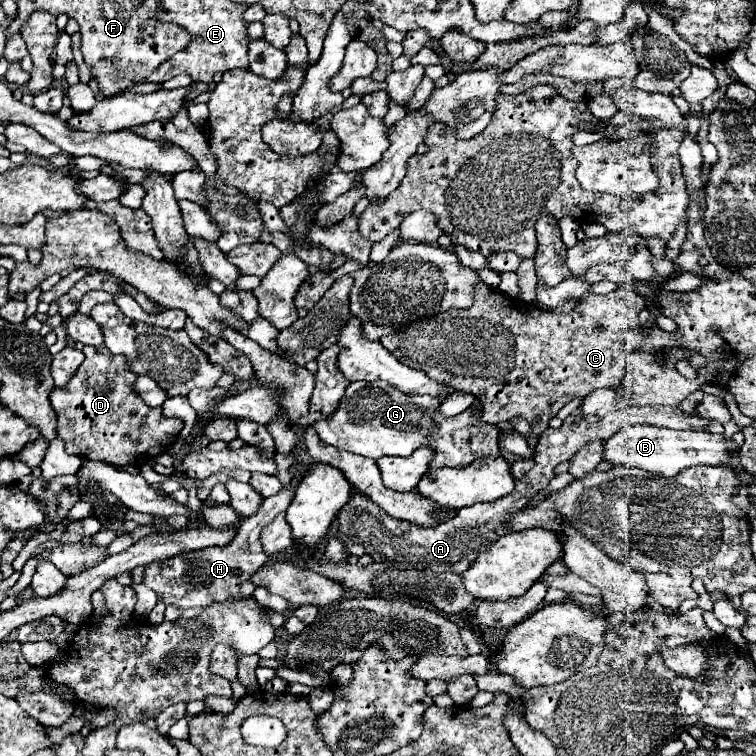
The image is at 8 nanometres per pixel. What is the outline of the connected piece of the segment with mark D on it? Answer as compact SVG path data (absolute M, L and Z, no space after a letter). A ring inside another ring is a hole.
M85 346L83 352L85 352L85 360L77 368L75 376L63 388L55 388L51 392L51 406L59 418L57 432L65 442L65 452L83 456L85 460L107 460L109 464L115 466L129 466L129 464L137 466L141 464L139 456L153 458L169 452L179 432L183 430L183 422L177 418L163 416L161 408L139 404L139 396L135 396L135 388L133 388L137 374L131 372L131 368L127 368L127 356L123 354L113 356L111 352L107 352L105 346L99 348Z

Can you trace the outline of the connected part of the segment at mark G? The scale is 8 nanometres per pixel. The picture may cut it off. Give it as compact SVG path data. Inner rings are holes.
M351 382L337 412L315 424L315 430L325 444L373 460L381 456L411 456L411 452L421 446L429 446L435 452L429 464L431 468L465 468L479 458L495 458L495 434L499 434L497 426L475 420L475 412L469 410L459 416L445 418L439 414L439 404L441 402L435 402L431 396L407 396L405 392L399 392L399 388L391 388L391 384ZM353 396L355 410L349 402Z

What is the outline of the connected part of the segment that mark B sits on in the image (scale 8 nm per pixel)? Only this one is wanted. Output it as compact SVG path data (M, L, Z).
M623 426L609 440L603 442L603 460L613 466L633 466L647 472L655 472L667 478L679 474L679 470L709 464L715 466L719 462L727 464L729 454L725 448L725 440L719 434L709 434L703 430L671 430L659 426Z

